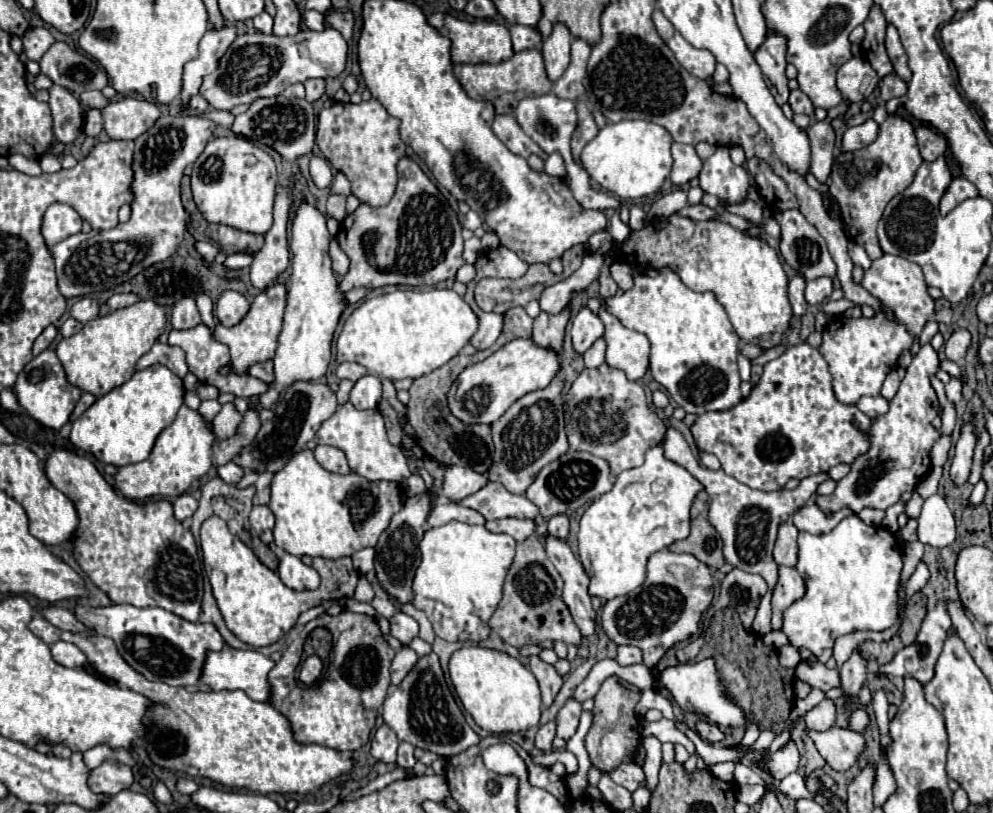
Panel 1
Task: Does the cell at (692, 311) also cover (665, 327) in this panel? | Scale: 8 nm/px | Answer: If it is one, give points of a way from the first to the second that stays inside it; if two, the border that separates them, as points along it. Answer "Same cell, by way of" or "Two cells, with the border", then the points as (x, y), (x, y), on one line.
Same cell, by way of (677, 317)

